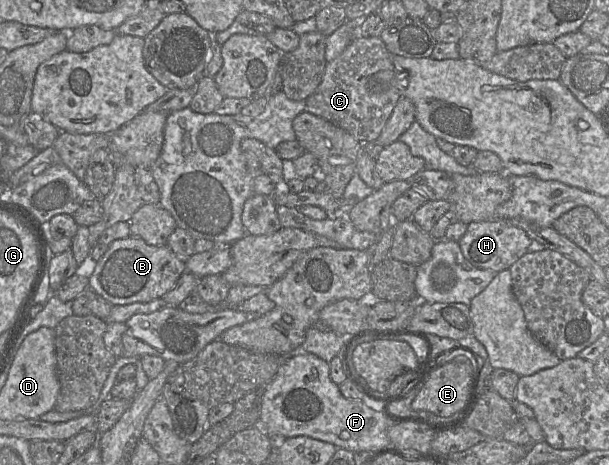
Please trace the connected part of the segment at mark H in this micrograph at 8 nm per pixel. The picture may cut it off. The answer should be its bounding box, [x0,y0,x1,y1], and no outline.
[459,220,532,272]

